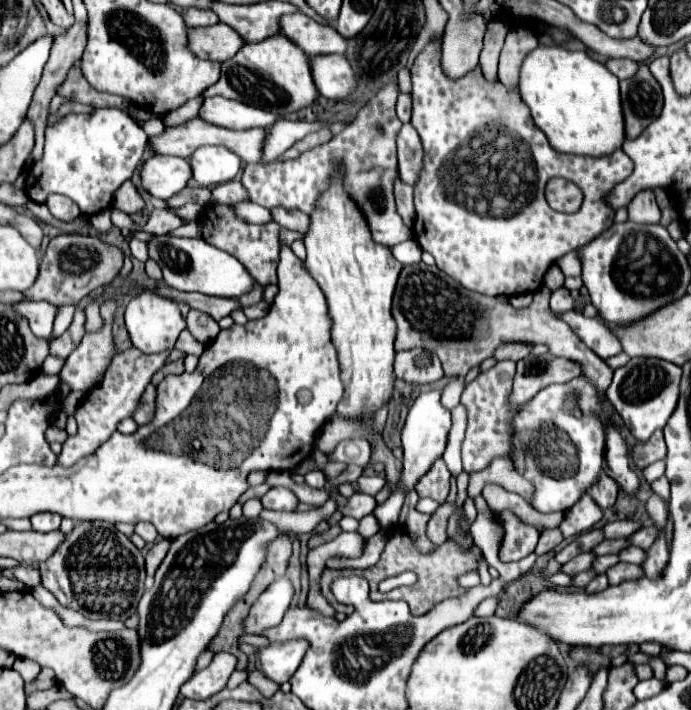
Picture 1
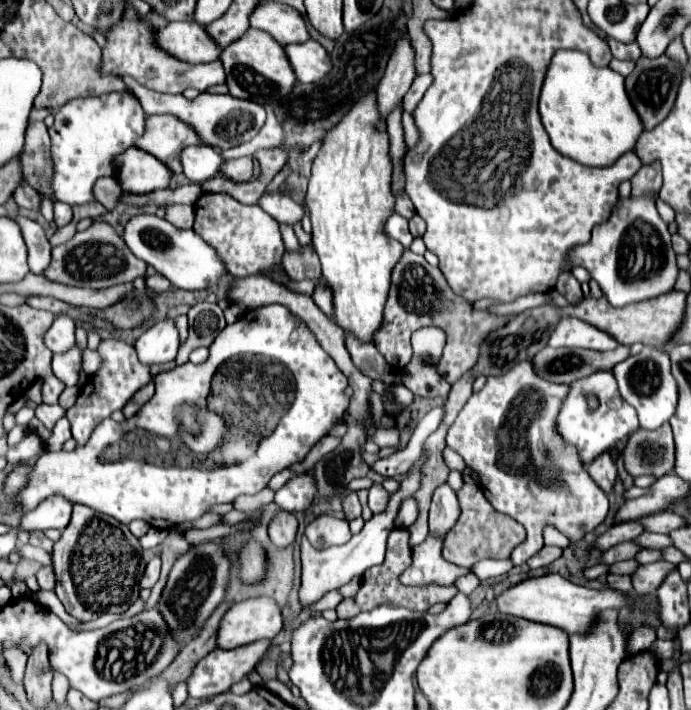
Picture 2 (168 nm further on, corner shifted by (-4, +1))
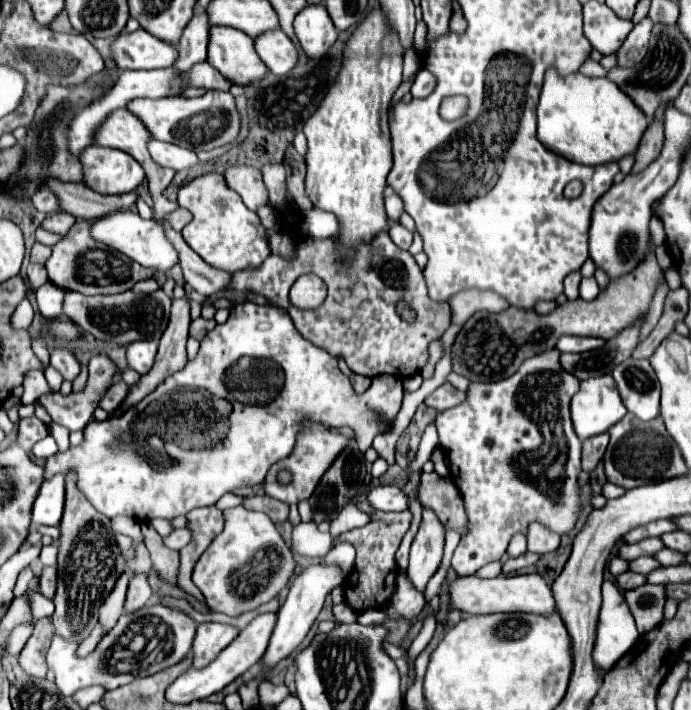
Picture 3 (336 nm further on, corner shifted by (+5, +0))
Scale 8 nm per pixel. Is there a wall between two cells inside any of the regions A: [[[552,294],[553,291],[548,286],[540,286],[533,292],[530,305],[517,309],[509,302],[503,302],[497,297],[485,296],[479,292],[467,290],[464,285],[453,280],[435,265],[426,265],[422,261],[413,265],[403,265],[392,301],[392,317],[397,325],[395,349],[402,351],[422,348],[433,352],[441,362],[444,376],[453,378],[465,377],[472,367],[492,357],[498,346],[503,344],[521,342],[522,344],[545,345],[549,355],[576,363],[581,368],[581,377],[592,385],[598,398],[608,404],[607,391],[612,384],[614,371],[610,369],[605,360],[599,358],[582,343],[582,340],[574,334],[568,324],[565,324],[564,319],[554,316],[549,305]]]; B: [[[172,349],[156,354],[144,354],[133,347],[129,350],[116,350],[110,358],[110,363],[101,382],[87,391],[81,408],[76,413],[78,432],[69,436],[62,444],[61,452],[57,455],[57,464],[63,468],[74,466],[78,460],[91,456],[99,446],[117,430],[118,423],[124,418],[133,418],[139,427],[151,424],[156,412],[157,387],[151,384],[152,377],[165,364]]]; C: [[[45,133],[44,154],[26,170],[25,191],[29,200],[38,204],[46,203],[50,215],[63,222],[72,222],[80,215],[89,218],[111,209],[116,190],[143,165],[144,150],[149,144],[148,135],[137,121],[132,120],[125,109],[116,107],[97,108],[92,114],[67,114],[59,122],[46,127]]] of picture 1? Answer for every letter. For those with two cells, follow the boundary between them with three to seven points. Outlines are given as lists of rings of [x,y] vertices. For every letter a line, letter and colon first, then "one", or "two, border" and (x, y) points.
A: one
B: two, border (150, 384), (143, 391), (139, 405), (132, 417)
C: two, border (45, 202), (44, 200), (52, 193), (66, 195), (82, 214)

